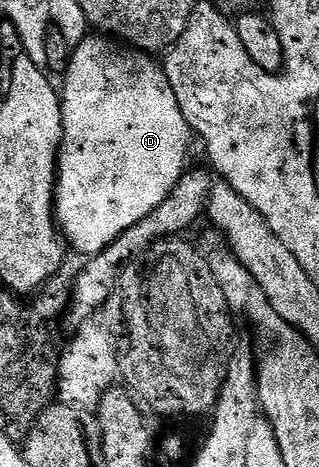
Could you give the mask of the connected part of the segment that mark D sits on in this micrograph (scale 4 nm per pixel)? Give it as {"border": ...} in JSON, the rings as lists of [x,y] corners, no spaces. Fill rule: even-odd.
{"border":[[[87,36],[82,43],[73,47],[70,55],[70,66],[66,69],[64,81],[60,86],[60,97],[62,100],[62,149],[58,152],[58,176],[56,179],[56,222],[60,227],[61,237],[65,245],[70,246],[78,254],[93,256],[108,248],[116,236],[120,236],[136,220],[144,220],[152,208],[160,208],[164,200],[168,200],[168,192],[176,188],[176,184],[188,169],[186,163],[186,145],[192,139],[190,126],[184,120],[184,112],[176,100],[176,92],[172,92],[172,84],[168,80],[165,69],[158,66],[153,57],[144,54],[140,50],[135,50],[117,40],[111,40],[106,36]]]}

